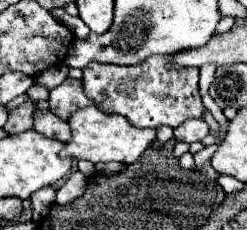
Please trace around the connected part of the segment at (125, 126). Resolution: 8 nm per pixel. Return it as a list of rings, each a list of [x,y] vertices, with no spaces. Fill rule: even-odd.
[[[95,105],[75,111],[67,123],[71,127],[71,139],[65,143],[61,157],[85,159],[89,163],[135,163],[155,137],[155,129],[137,129],[119,115],[101,115]]]

